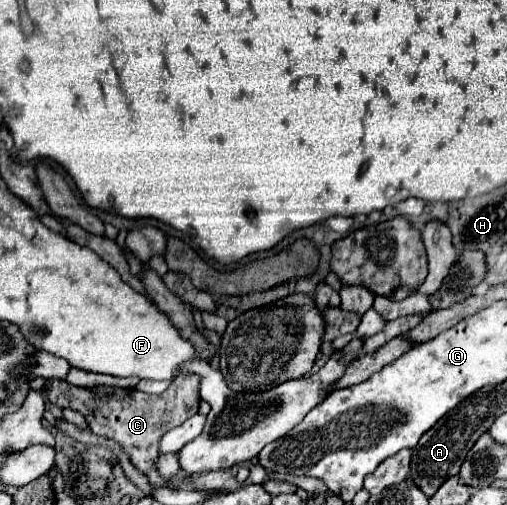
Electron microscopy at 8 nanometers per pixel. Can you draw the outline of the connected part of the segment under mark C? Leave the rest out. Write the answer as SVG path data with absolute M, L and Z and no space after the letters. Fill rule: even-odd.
M181 373L179 379L175 377L173 383L161 395L145 395L135 389L121 389L121 387L83 389L67 381L51 379L49 387L45 389L45 395L51 403L55 403L61 409L71 407L83 413L95 435L103 435L107 439L117 441L123 447L123 451L129 455L133 467L137 467L153 487L165 487L167 479L161 477L155 465L159 459L159 439L163 433L181 425L185 419L197 413L201 401L199 383L201 383L199 375Z

